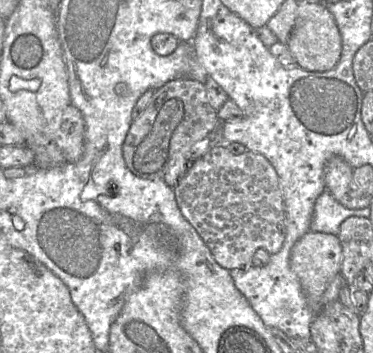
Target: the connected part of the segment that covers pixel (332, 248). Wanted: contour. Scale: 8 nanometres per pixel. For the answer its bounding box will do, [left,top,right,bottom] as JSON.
[289,231,342,314]

